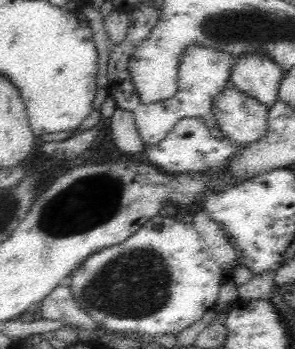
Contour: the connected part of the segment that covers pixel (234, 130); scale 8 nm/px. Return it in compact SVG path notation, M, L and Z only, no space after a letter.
M226 88L214 103L213 111L220 131L240 145L251 145L268 132L268 107L239 92Z

